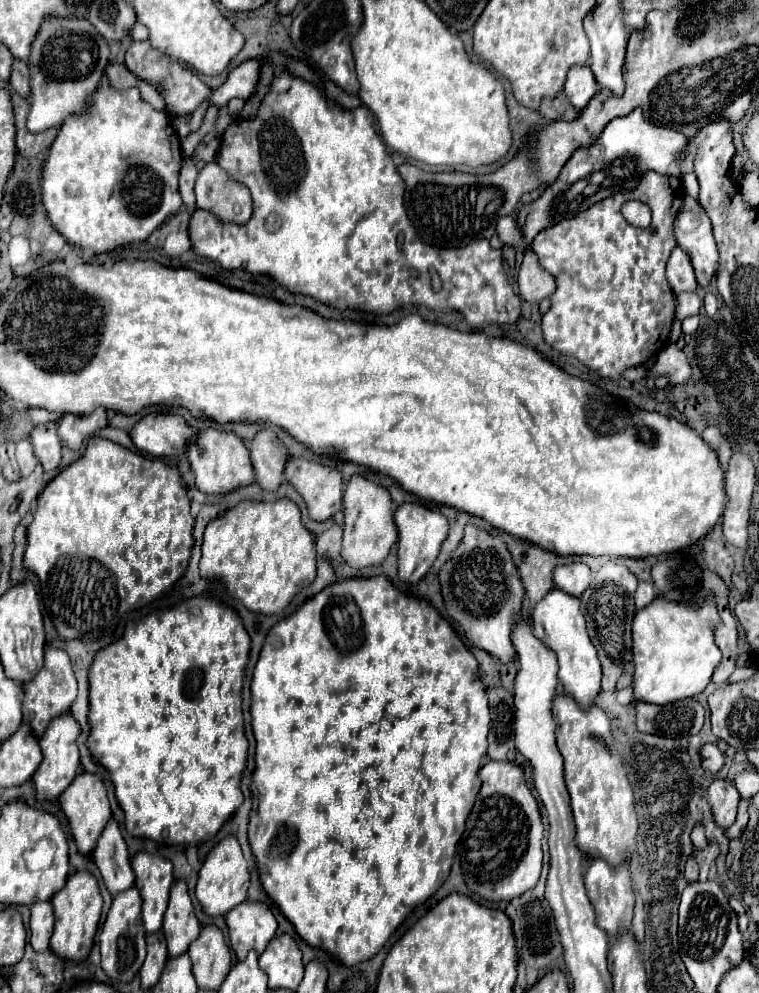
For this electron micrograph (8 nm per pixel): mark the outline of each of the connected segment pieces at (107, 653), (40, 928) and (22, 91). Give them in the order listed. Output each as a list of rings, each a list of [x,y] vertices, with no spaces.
[[[204,592],[202,596],[194,596],[188,600],[180,600],[176,606],[168,610],[152,612],[140,620],[126,622],[122,638],[102,648],[94,664],[90,666],[90,724],[92,732],[88,738],[88,748],[92,756],[110,772],[110,778],[114,782],[116,798],[126,814],[126,830],[132,836],[150,838],[160,844],[200,844],[214,836],[220,826],[236,812],[236,808],[242,804],[244,796],[240,790],[242,772],[246,768],[246,752],[248,752],[248,740],[244,736],[244,718],[242,718],[242,680],[244,680],[244,668],[248,664],[248,652],[250,652],[250,636],[244,628],[244,622],[240,616],[236,616],[230,608],[226,608],[216,596]]]
[[[34,902],[30,906],[30,944],[34,950],[46,950],[52,928],[54,928],[54,908],[50,902]]]
[[[14,60],[14,64],[12,64],[12,74],[10,74],[10,84],[12,84],[12,88],[14,88],[20,96],[26,96],[26,98],[28,98],[30,78],[28,78],[26,62],[22,62],[22,60]]]

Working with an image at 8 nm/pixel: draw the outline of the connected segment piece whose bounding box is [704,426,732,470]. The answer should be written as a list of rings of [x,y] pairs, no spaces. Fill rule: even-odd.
[[[706,426],[706,430],[704,430],[704,440],[716,450],[716,454],[718,454],[718,458],[720,458],[724,470],[726,470],[726,464],[728,464],[728,460],[730,460],[730,452],[732,452],[732,450],[730,450],[728,440],[726,440],[724,434],[720,432],[720,428],[718,428],[718,426]]]

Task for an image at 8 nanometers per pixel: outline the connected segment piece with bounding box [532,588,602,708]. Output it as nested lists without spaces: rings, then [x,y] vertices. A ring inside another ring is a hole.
[[[552,588],[532,610],[532,622],[534,634],[540,640],[544,640],[544,644],[558,656],[558,680],[562,684],[562,690],[566,690],[566,694],[570,694],[582,708],[594,704],[594,698],[600,690],[602,672],[598,654],[586,632],[586,620],[580,610],[580,600],[576,596],[562,592],[560,588]]]

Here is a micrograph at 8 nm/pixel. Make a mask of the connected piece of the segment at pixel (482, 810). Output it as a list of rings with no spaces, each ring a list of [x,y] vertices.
[[[490,760],[480,768],[478,776],[482,780],[482,788],[480,788],[476,804],[466,820],[466,832],[458,844],[462,874],[464,874],[468,888],[472,892],[480,894],[482,898],[492,900],[492,902],[512,900],[514,896],[522,896],[526,890],[534,888],[534,884],[538,882],[540,870],[542,870],[540,840],[544,836],[544,824],[540,818],[538,802],[526,782],[526,774],[524,774],[522,766],[518,766],[514,762]]]

